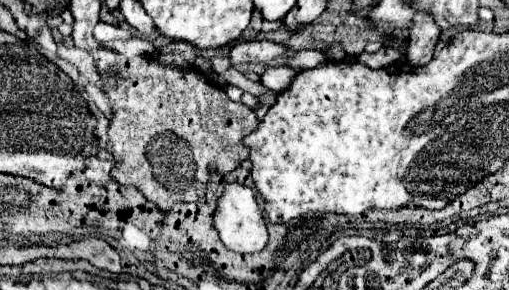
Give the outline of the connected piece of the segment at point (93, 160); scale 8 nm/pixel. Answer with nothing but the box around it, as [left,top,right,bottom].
[83,155,113,183]

